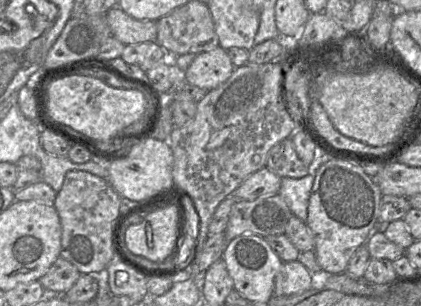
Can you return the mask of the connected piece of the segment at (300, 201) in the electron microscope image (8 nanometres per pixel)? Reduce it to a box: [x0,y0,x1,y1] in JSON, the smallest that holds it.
[278,172,316,222]

